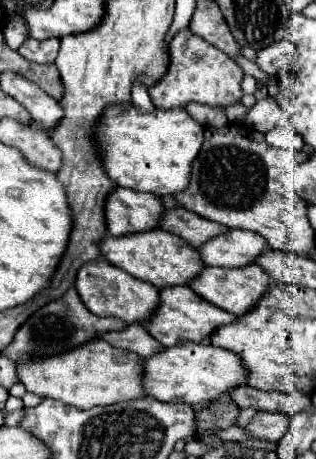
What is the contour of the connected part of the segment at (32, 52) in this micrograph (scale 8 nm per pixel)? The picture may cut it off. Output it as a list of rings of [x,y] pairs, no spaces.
[[[27,38],[19,50],[17,50],[23,58],[27,58],[29,62],[37,62],[37,64],[53,64],[59,52],[59,38],[47,38],[47,40],[33,40]]]

